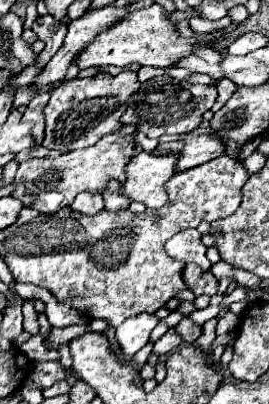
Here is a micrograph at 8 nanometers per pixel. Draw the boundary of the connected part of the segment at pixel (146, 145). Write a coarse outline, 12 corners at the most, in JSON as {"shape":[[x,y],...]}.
{"shape":[[140,131],[135,134],[136,144],[142,150],[153,151],[158,139],[150,139]]}

